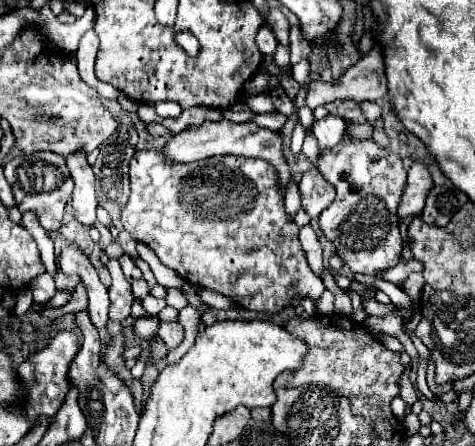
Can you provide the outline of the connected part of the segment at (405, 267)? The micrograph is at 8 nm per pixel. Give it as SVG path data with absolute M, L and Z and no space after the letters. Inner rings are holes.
M414 259L410 263L399 263L397 267L391 267L391 269L387 269L385 273L383 273L383 279L387 279L388 282L395 283L395 285L399 285L407 275L413 272L422 272L423 265Z

